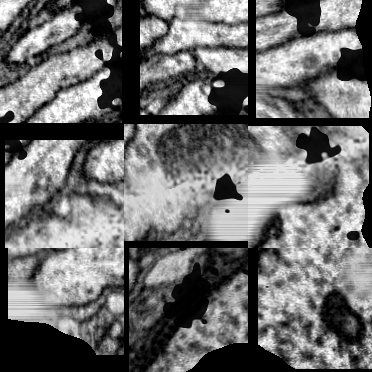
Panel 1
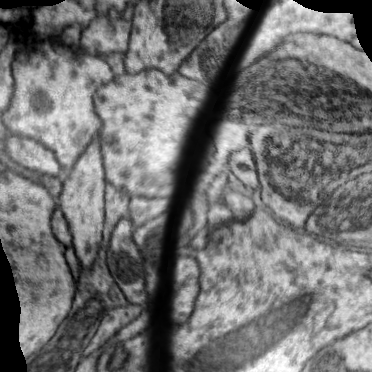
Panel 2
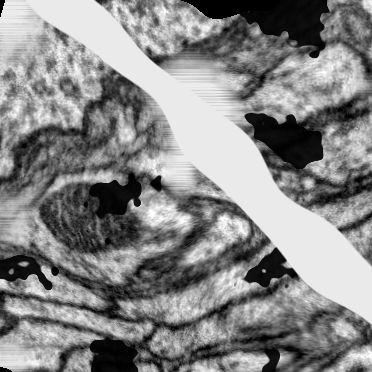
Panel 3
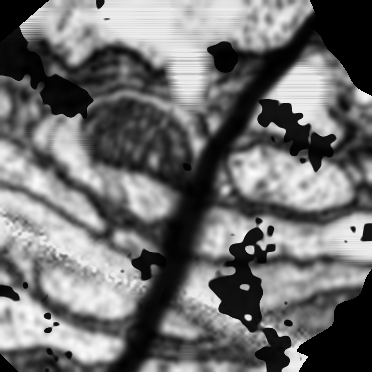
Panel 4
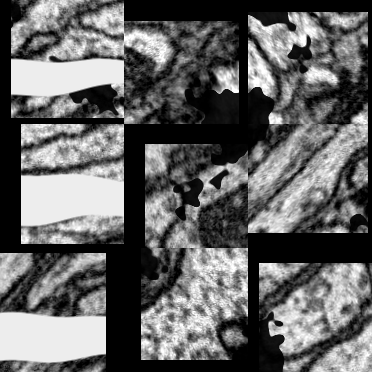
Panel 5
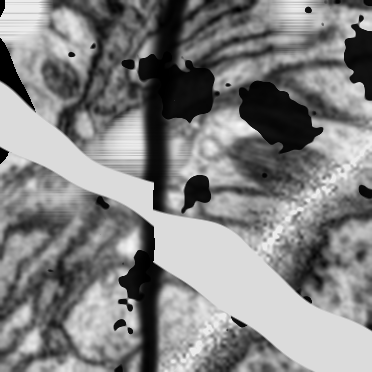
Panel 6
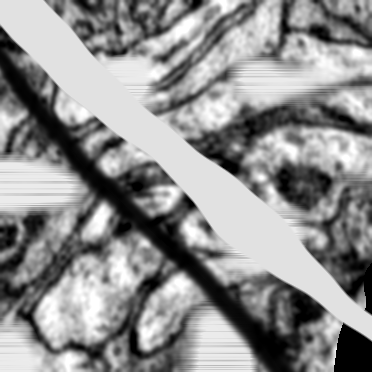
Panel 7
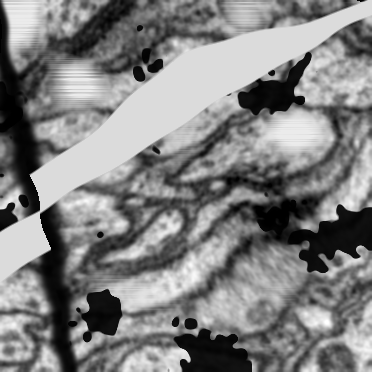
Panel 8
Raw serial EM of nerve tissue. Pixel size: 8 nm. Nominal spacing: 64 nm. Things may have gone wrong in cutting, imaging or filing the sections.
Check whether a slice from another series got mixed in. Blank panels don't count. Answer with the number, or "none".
2

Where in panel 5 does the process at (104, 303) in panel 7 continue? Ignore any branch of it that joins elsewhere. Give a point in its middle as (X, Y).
(318, 310)

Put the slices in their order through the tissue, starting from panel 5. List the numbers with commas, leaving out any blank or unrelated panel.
5, 1, 4, 3, 8, 6, 7

